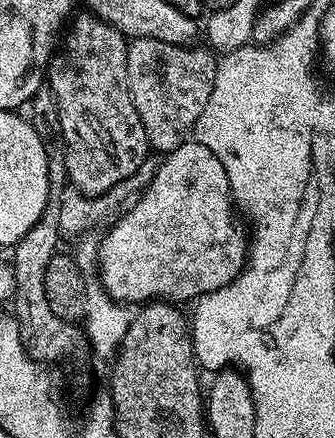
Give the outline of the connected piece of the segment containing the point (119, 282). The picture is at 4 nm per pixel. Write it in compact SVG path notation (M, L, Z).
M187 140L163 158L166 159L157 163L145 189L133 199L132 205L114 222L119 221L97 247L97 281L116 302L145 304L165 300L171 304L189 303L228 285L242 273L246 264L248 230L241 221L238 223L234 219L236 203L230 195L228 172L212 148L203 142Z

